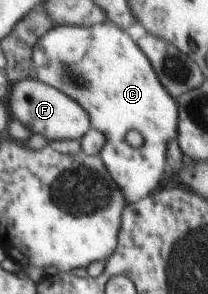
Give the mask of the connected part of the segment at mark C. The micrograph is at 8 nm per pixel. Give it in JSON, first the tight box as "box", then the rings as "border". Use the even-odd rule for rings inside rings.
{"box":[31,19,179,204],"border":[[[106,19],[93,26],[54,26],[33,45],[31,67],[31,76],[67,94],[87,111],[90,127],[102,133],[106,139],[99,157],[111,173],[115,187],[120,187],[127,204],[150,195],[164,175],[166,145],[176,139],[179,133],[179,105],[166,93],[137,44],[119,26]],[[132,130],[142,137],[141,145],[136,148],[128,145],[124,139],[126,133]]]}

